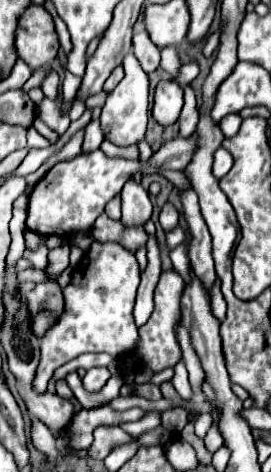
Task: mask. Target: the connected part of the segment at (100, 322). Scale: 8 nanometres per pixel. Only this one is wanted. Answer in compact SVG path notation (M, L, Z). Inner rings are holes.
M93 242L91 250L83 256L73 272L71 284L65 288L67 308L59 318L57 328L51 328L41 340L41 360L35 372L33 388L37 394L47 392L47 382L53 372L65 362L85 352L105 352L113 358L133 352L139 342L139 330L133 322L133 302L139 286L139 264L135 254L119 244Z

